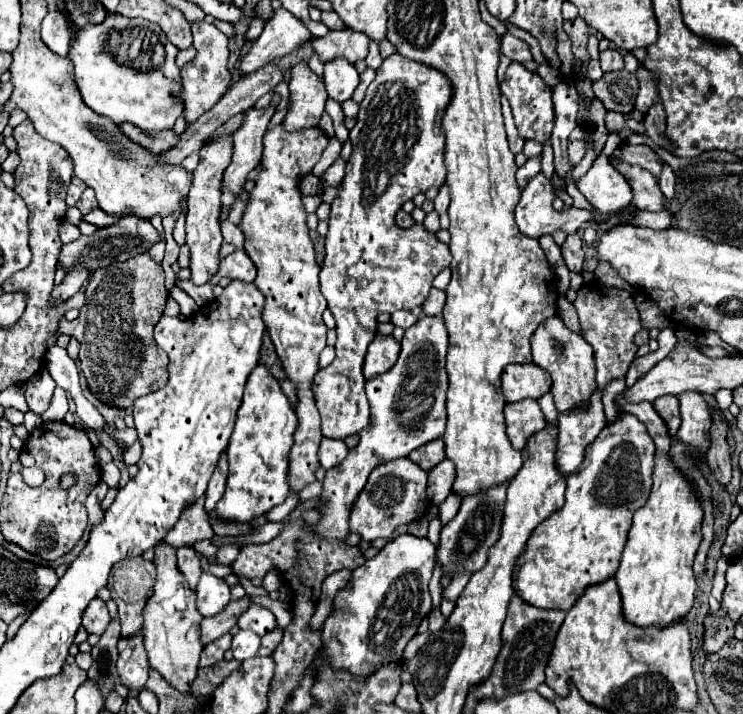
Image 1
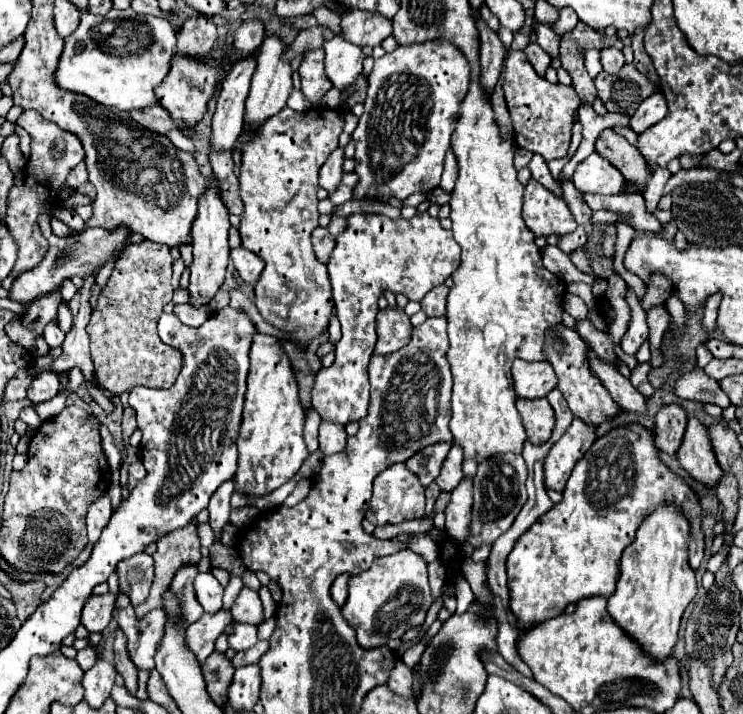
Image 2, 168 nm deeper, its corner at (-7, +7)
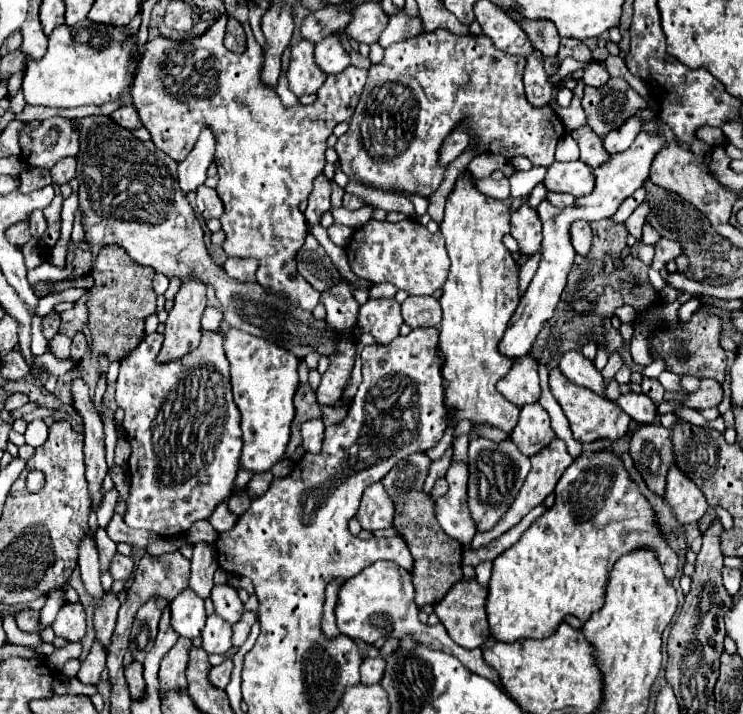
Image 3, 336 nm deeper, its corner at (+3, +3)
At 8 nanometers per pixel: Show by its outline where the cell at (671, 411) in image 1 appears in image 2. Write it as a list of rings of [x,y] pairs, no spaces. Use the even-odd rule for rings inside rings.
[[[676,403],[662,405],[662,409],[656,415],[656,425],[654,425],[658,449],[674,455],[682,443],[684,429],[686,429],[686,411]]]

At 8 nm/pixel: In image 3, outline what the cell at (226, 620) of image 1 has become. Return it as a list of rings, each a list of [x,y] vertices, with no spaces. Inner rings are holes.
[[[178,639],[178,643],[168,651],[164,661],[160,663],[158,679],[160,679],[160,695],[166,691],[186,691],[184,669],[188,663],[188,649],[192,647],[190,639]]]

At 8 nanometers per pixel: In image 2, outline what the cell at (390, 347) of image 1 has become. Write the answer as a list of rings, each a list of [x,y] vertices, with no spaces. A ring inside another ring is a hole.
[[[384,309],[376,317],[376,331],[378,331],[378,343],[374,349],[374,355],[390,355],[410,341],[412,325],[410,319],[404,315],[402,309]]]

